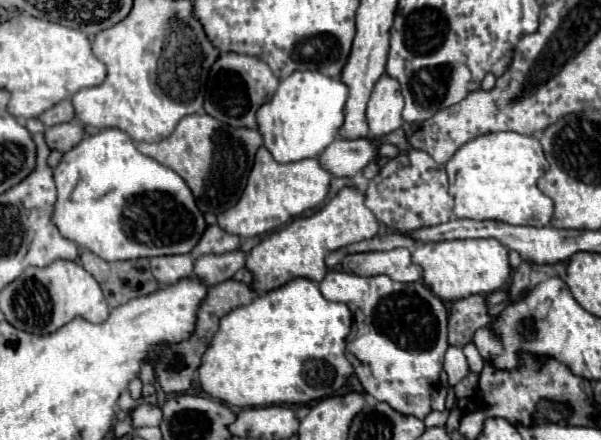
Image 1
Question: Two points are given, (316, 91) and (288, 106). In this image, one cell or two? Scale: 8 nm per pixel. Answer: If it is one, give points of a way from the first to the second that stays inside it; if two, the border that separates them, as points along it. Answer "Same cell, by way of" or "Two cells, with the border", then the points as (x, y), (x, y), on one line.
Same cell, by way of (302, 104), (291, 113)

